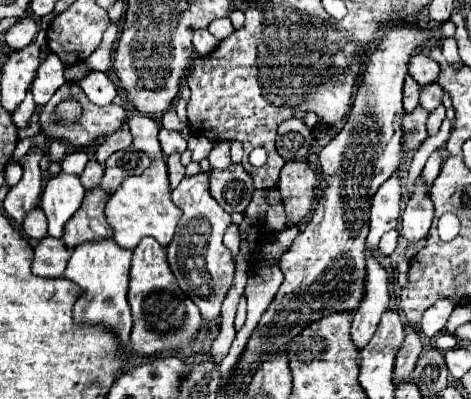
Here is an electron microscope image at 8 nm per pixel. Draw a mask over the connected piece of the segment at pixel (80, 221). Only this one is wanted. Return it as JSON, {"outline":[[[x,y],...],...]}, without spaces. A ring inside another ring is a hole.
{"outline":[[[96,187],[94,191],[86,191],[82,207],[72,215],[70,223],[66,223],[64,227],[62,241],[70,251],[86,241],[112,239],[112,227],[108,225],[104,215],[108,197],[110,195],[100,187]]]}

